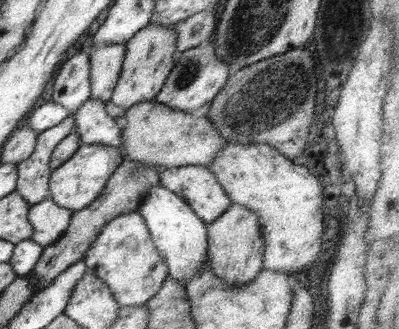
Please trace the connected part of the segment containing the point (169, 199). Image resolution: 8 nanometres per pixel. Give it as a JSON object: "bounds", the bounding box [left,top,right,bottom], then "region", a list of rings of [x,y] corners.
{"bounds":[137,183,207,285],"region":[[[161,183],[152,186],[142,198],[137,212],[144,218],[152,241],[167,265],[169,276],[186,285],[200,271],[207,259],[207,223],[177,193]]]}

